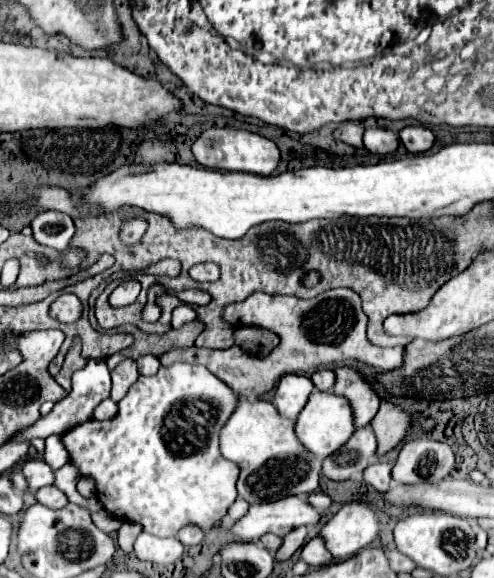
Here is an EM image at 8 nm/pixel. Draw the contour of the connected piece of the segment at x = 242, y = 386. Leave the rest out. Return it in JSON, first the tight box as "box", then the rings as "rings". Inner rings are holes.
{"box":[160,289,402,397],"rings":[[[330,289],[320,293],[312,299],[298,299],[288,295],[268,295],[268,293],[252,293],[248,299],[240,303],[232,303],[226,307],[224,319],[234,327],[240,325],[260,325],[280,335],[280,345],[268,357],[252,357],[250,353],[242,351],[238,345],[218,351],[218,349],[200,349],[200,347],[186,347],[186,349],[172,349],[160,355],[162,365],[172,363],[202,363],[210,369],[218,379],[228,383],[234,391],[240,391],[242,397],[258,397],[268,393],[274,383],[286,373],[306,373],[316,367],[332,367],[344,365],[346,361],[374,365],[382,371],[398,369],[402,361],[402,347],[376,347],[366,339],[366,327],[362,323],[362,311],[346,307],[346,301],[358,299],[350,295],[350,289]]]}

